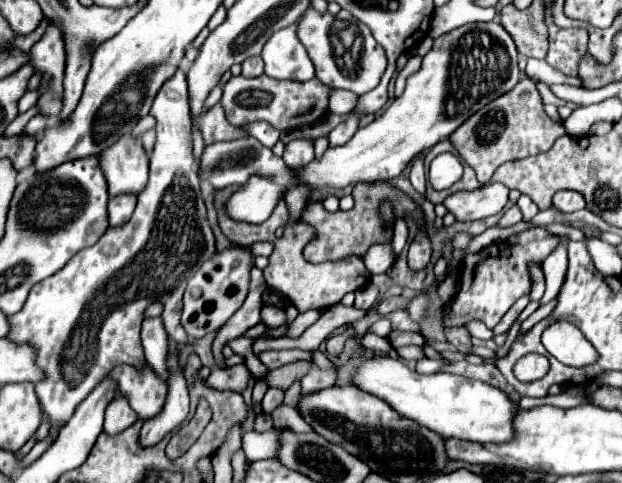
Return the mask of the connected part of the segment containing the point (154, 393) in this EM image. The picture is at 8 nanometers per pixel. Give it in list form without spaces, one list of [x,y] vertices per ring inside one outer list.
[[[118,365],[108,373],[108,377],[118,381],[116,393],[128,397],[130,407],[136,411],[138,419],[152,419],[162,411],[168,389],[164,381],[158,381],[158,377],[150,373],[148,365],[142,371],[130,365]]]

